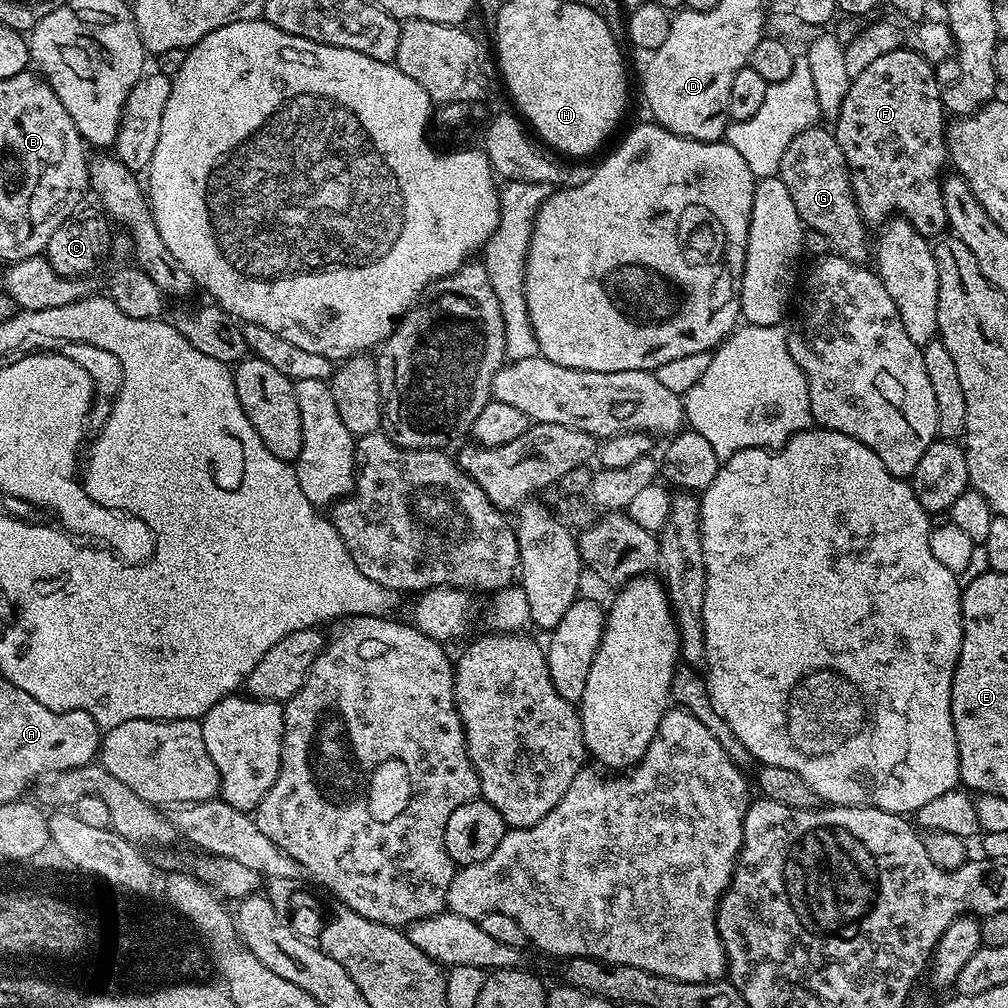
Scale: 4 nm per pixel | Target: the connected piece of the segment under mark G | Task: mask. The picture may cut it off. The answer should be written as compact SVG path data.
M817 126L798 134L790 142L790 146L786 146L786 154L782 154L782 166L778 175L782 182L786 182L790 198L794 198L794 210L798 210L805 229L825 235L835 255L864 262L870 256L869 229L852 196L852 183L842 146L838 146L835 135L826 129L828 128Z

